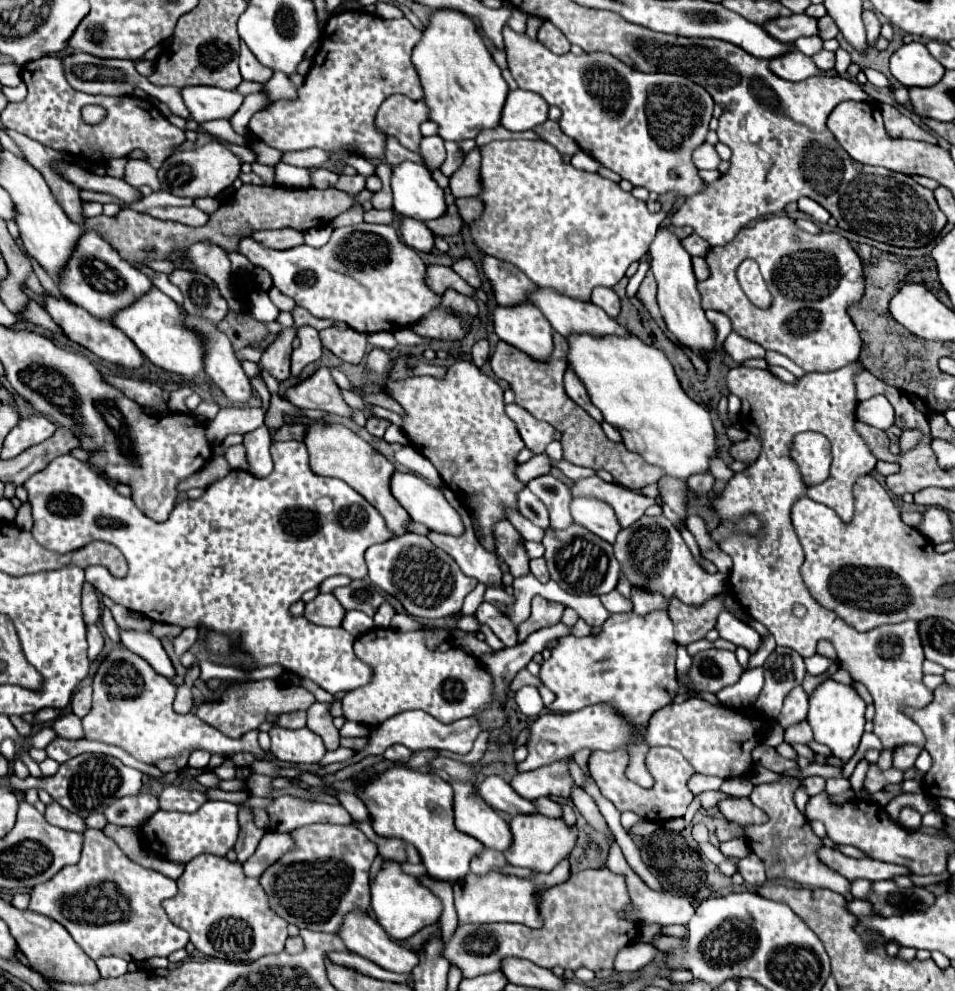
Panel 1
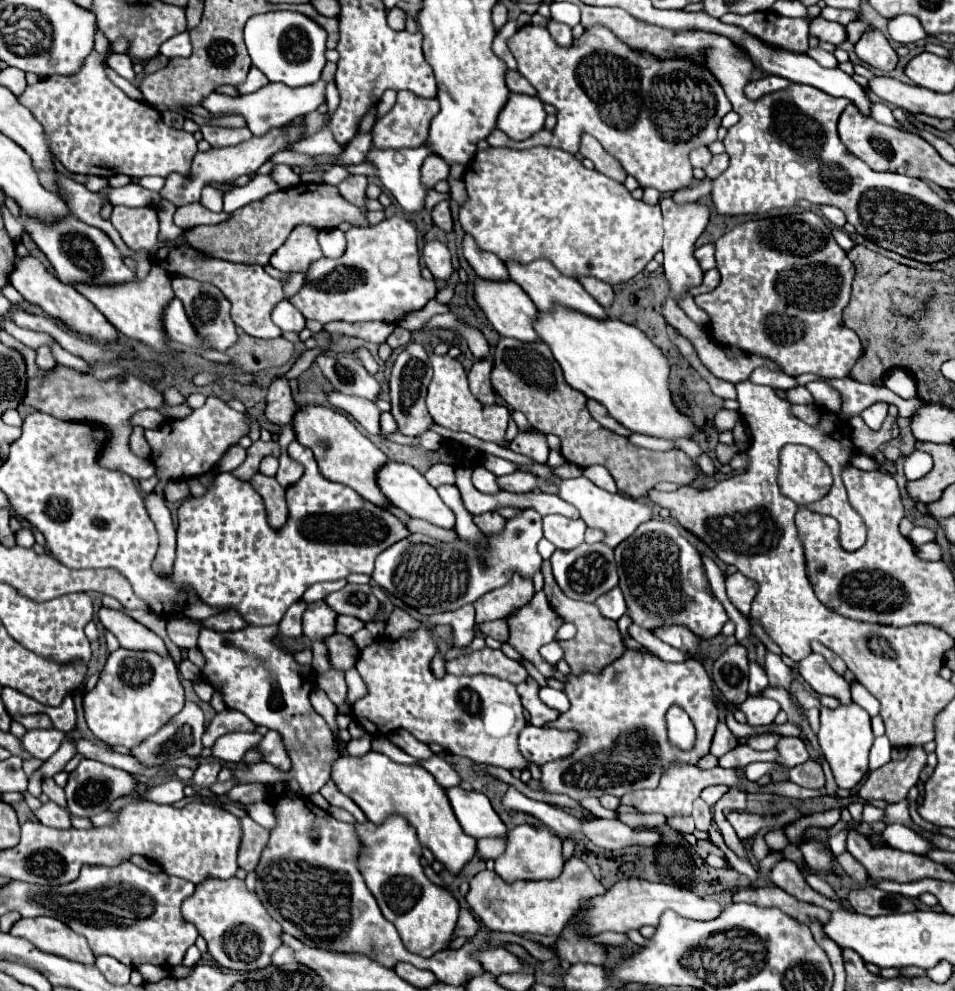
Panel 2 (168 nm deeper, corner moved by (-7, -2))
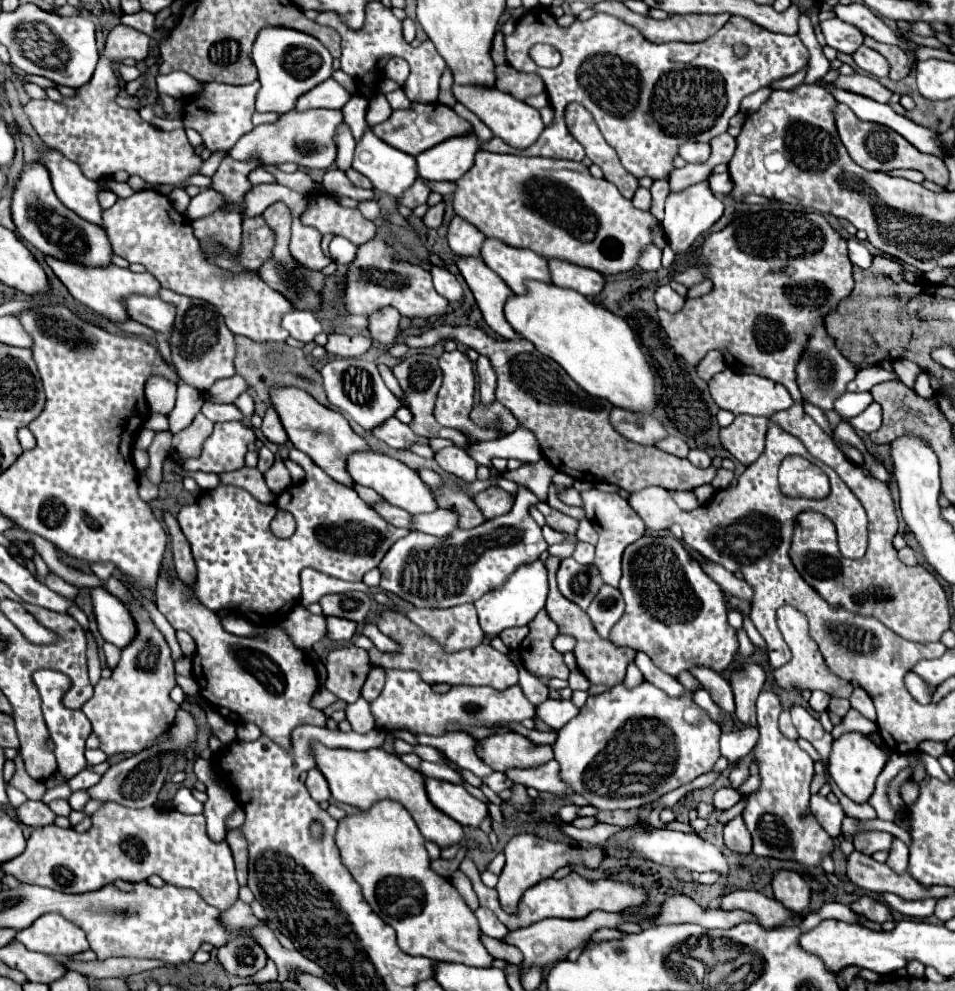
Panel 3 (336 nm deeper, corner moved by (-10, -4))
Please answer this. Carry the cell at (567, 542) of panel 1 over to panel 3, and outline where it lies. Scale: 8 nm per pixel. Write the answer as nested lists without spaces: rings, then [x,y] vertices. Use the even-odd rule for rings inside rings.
[[[572,557],[562,559],[558,569],[558,589],[568,601],[586,609],[600,587],[602,583],[596,567],[584,567]]]

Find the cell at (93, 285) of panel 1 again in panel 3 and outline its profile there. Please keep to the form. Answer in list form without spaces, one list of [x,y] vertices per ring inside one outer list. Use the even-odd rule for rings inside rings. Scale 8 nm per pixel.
[[[40,161],[26,165],[24,171],[20,173],[20,179],[12,189],[10,209],[12,209],[12,221],[22,239],[40,249],[42,253],[72,263],[82,263],[88,267],[110,265],[112,247],[108,243],[106,231],[92,223],[84,223],[84,219],[80,219],[74,211],[68,211],[68,207],[64,207],[60,199],[56,199],[56,193],[50,183],[50,173]]]

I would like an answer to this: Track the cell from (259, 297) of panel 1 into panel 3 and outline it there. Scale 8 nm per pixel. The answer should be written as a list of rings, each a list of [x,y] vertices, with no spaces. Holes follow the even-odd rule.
[[[290,311],[282,319],[282,327],[290,333],[290,337],[302,343],[310,343],[318,333],[322,333],[320,321],[308,311]]]

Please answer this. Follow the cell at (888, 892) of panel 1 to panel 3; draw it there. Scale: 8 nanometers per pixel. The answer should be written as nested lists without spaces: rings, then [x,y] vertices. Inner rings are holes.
[[[860,897],[858,901],[854,901],[854,903],[850,905],[850,909],[852,909],[854,913],[858,913],[858,915],[864,915],[866,919],[870,919],[870,921],[874,921],[874,923],[892,921],[892,915],[890,915],[890,911],[886,909],[886,905],[880,903],[880,901],[874,901],[874,899],[870,899],[870,897]]]

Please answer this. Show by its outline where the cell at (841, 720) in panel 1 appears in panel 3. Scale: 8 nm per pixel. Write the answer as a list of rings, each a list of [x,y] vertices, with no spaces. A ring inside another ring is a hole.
[[[844,733],[840,739],[834,741],[830,761],[828,761],[828,771],[832,779],[836,781],[838,789],[852,799],[854,803],[868,803],[868,799],[874,793],[874,783],[878,775],[882,773],[886,761],[890,759],[890,753],[886,747],[878,747],[872,741],[868,741],[862,733]]]

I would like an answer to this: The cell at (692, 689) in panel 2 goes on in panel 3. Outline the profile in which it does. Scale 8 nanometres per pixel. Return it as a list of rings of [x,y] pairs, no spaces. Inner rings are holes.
[[[644,681],[634,689],[626,689],[620,683],[608,693],[588,697],[578,717],[558,731],[554,759],[560,763],[560,777],[598,809],[636,809],[650,805],[668,791],[674,791],[698,775],[708,773],[720,757],[716,743],[722,731],[692,701],[692,695],[694,693],[688,691],[688,695],[672,699],[658,687]]]

